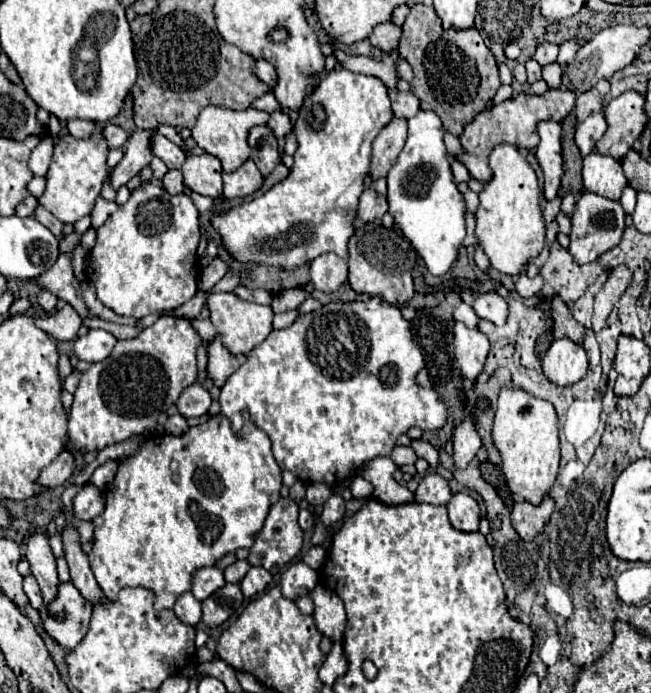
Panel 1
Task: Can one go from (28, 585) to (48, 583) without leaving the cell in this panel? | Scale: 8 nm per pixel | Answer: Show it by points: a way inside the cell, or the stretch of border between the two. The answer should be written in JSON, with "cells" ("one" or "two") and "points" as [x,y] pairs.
{"cells":"two","points":[[31,575],[33,575],[37,579],[37,582],[39,583],[39,588],[44,602],[43,608]]}

